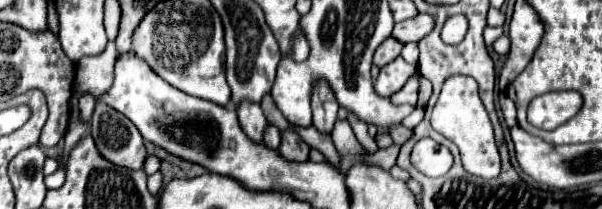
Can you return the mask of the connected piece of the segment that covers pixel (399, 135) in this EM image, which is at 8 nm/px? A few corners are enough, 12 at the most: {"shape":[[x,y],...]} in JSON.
{"shape":[[402,124],[391,125],[386,130],[397,145],[409,139],[411,130]]}

